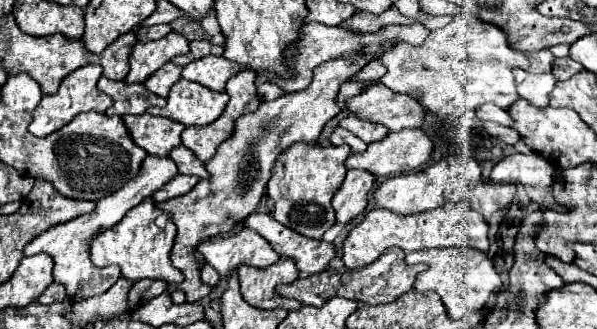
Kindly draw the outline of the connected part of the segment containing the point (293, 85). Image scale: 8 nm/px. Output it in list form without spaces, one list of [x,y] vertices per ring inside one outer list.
[[[310,22],[302,28],[304,36],[300,38],[298,42],[298,54],[294,56],[294,50],[290,50],[286,54],[286,64],[292,66],[296,70],[296,78],[292,80],[282,80],[278,76],[272,76],[268,78],[268,82],[274,82],[278,84],[284,92],[300,92],[304,90],[310,80],[312,80],[312,72],[316,66],[328,62],[328,60],[334,60],[334,58],[342,58],[342,56],[358,56],[358,52],[370,52],[372,56],[380,58],[386,50],[384,50],[384,44],[390,42],[392,46],[396,46],[398,42],[406,42],[406,44],[412,44],[414,46],[420,45],[427,38],[430,31],[416,22],[412,26],[386,26],[386,28],[380,28],[378,32],[366,32],[366,34],[360,34],[360,32],[350,32],[346,28],[330,28],[330,26],[324,26],[324,24],[318,24],[318,22]]]

